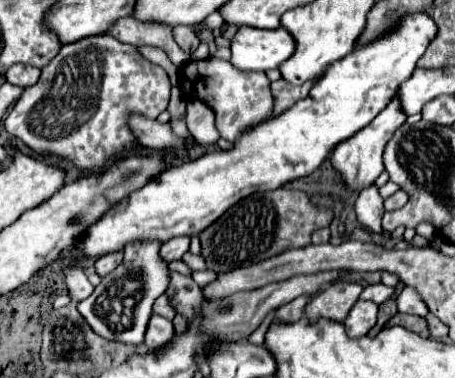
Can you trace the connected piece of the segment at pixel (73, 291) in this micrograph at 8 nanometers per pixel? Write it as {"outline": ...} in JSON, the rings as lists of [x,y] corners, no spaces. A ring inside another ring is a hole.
{"outline":[[[70,264],[70,266],[64,266],[62,272],[64,272],[64,280],[66,280],[68,294],[72,296],[74,302],[80,302],[80,300],[84,300],[84,298],[88,298],[92,294],[94,286],[88,282],[86,272],[84,272],[82,266]]]}

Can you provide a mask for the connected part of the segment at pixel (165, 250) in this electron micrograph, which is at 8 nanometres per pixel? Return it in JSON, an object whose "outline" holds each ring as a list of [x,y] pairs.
{"outline":[[[178,236],[178,238],[170,238],[168,242],[164,242],[160,252],[166,262],[172,262],[172,260],[180,260],[188,252],[188,246],[190,246],[190,238]]]}

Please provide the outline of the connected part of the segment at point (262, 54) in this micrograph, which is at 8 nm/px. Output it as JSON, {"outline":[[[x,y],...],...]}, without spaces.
{"outline":[[[238,26],[230,50],[230,64],[234,68],[244,72],[266,72],[292,56],[294,38],[282,28],[262,30],[254,26]]]}

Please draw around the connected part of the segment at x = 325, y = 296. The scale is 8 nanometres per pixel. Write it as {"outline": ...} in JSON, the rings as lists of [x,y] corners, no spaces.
{"outline":[[[340,280],[338,284],[328,286],[320,294],[316,294],[304,308],[304,316],[308,318],[310,324],[316,324],[320,318],[342,322],[352,306],[356,304],[358,296],[362,292],[360,284],[354,282],[344,282]]]}

